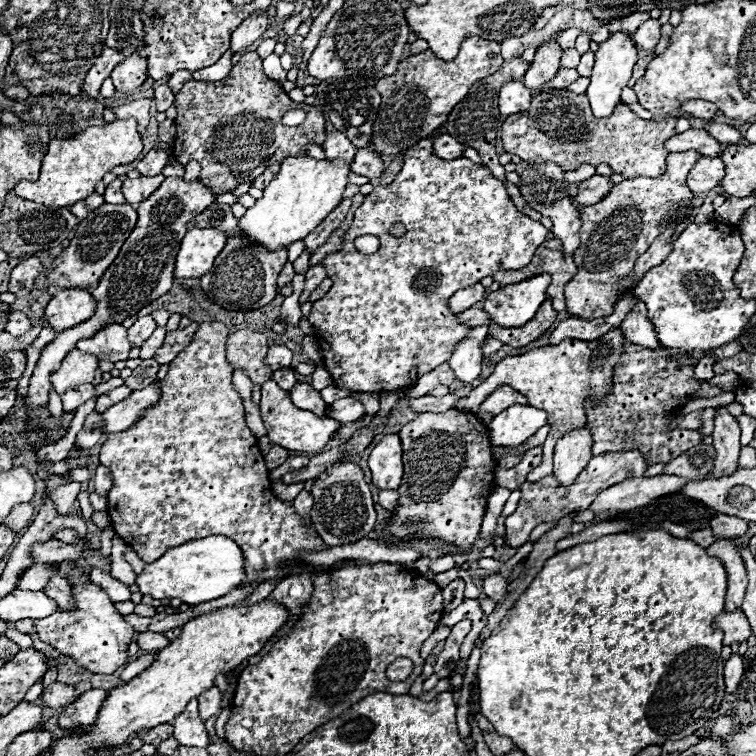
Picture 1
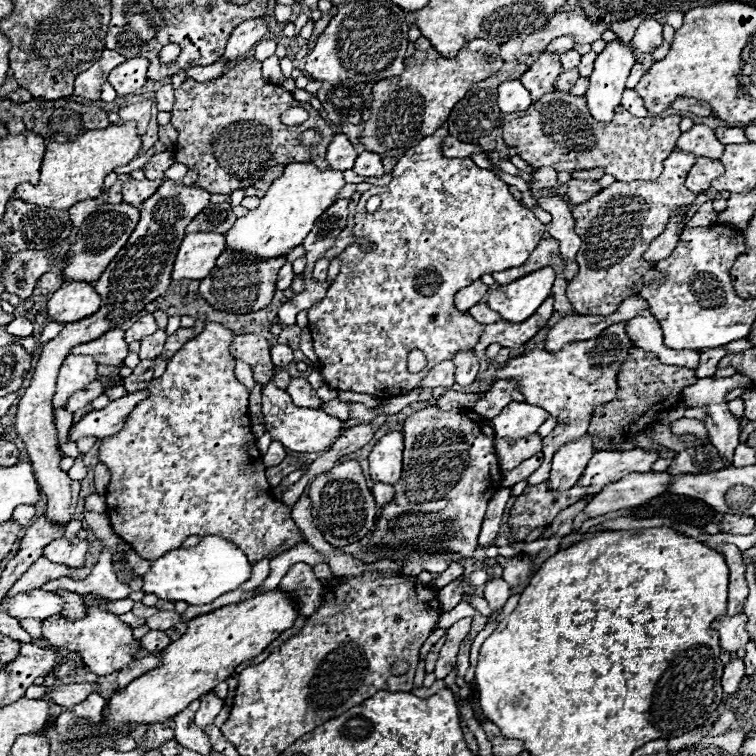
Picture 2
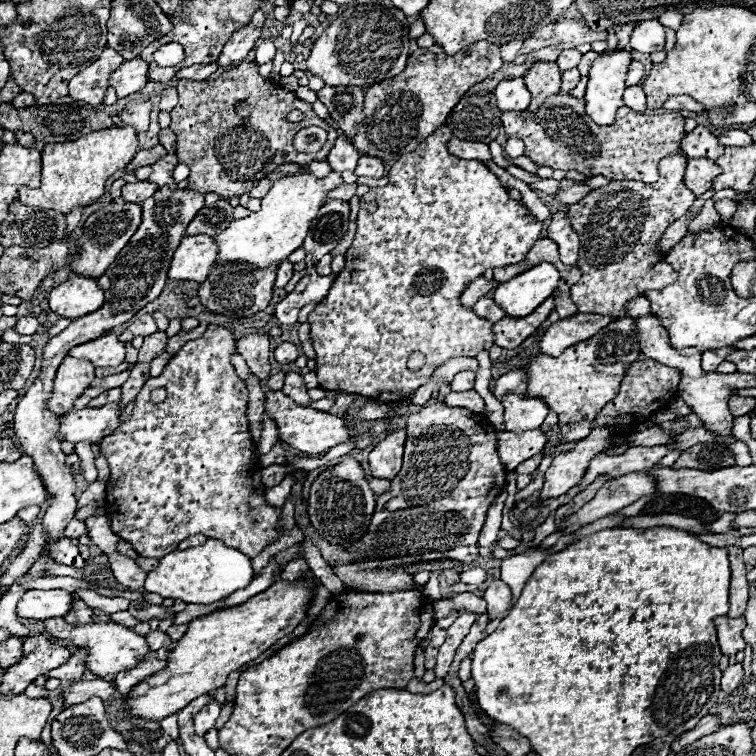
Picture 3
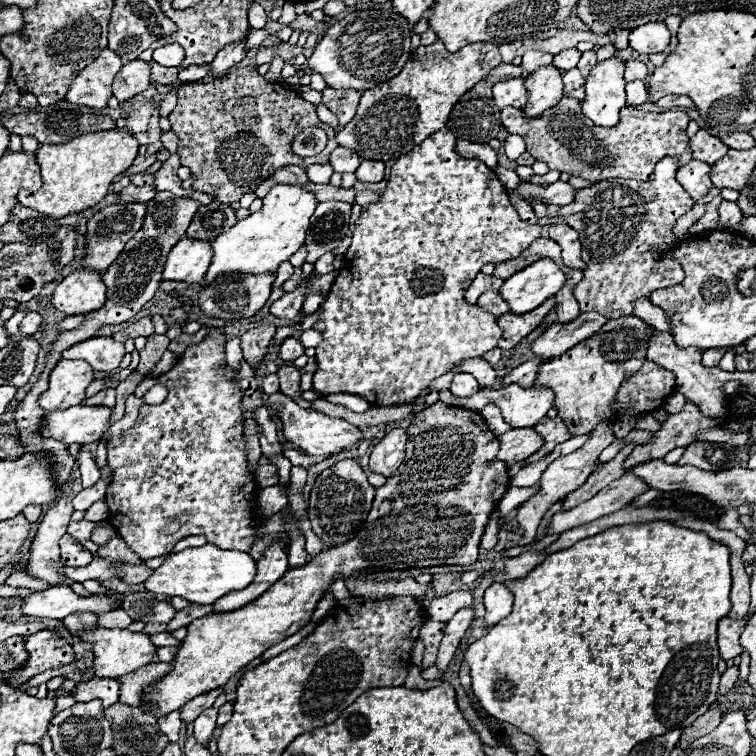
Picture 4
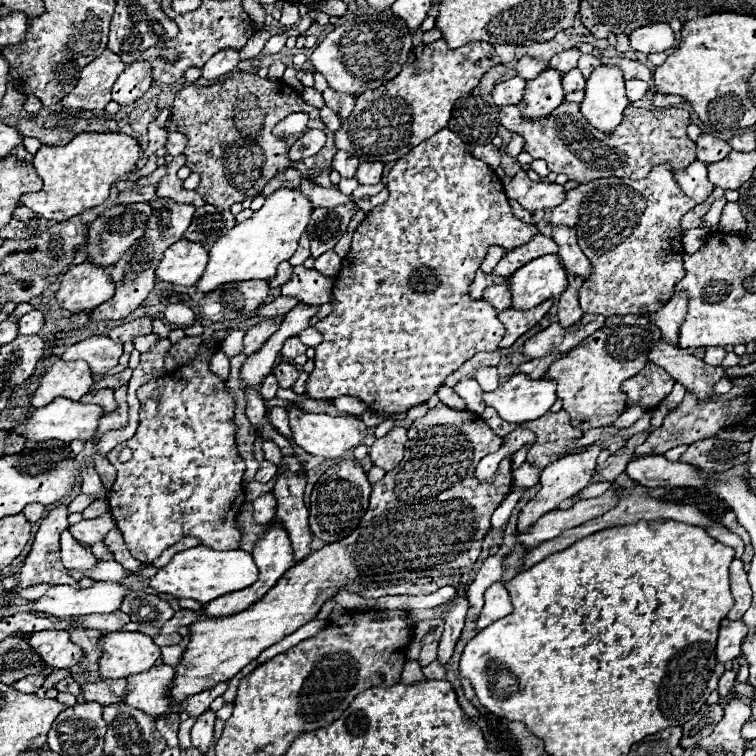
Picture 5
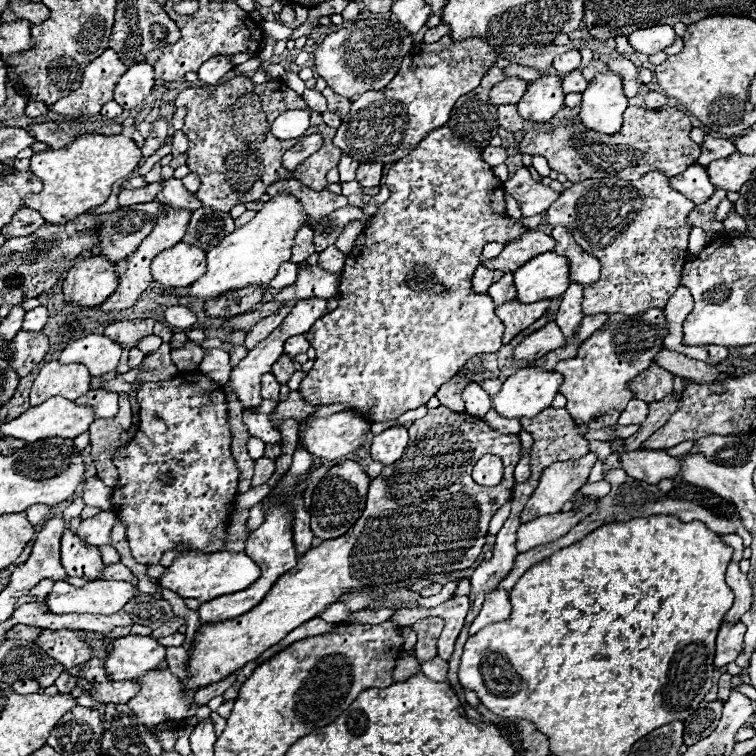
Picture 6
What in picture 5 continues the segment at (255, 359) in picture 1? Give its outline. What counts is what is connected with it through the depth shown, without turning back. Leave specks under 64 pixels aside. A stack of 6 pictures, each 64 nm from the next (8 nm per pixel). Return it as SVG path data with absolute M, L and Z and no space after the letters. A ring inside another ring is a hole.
M276 316L276 318L266 318L256 326L250 326L250 330L246 330L246 336L244 336L244 354L254 354L262 346L262 342L268 340L272 332L278 330L280 322L282 322L282 316Z

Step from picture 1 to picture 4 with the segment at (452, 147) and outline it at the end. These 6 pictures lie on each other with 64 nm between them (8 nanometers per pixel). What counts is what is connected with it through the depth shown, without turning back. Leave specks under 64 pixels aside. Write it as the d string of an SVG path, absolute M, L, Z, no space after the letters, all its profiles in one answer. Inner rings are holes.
M458 140L458 146L456 148L460 150L460 154L464 154L464 158L482 160L490 168L496 168L498 166L498 162L496 162L496 150L490 144L472 144L472 142Z

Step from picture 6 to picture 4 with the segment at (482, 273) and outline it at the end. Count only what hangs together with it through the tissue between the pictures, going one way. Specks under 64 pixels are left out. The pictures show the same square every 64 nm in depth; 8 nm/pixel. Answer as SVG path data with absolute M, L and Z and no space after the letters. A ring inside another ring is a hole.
M480 272L480 274L474 278L474 282L470 284L470 288L466 290L466 298L468 298L468 302L476 304L478 296L480 296L484 290L498 290L502 284L504 284L504 280L500 280L500 278L496 278L496 276L486 276L486 274Z

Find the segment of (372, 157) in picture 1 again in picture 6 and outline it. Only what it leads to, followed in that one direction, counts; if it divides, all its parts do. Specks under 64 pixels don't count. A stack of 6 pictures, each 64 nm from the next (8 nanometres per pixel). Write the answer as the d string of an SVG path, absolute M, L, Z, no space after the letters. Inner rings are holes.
M360 164L356 180L364 188L372 188L380 184L380 176L382 176L382 164Z

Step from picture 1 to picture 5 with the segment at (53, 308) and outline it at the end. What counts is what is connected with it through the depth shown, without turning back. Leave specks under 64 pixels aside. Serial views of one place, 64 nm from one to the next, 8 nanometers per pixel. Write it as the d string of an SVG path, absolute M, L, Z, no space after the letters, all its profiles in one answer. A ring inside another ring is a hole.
M84 262L72 266L64 274L56 298L62 304L62 308L82 312L94 310L96 306L100 306L100 302L106 302L114 294L114 290L116 284L104 272L104 266Z

